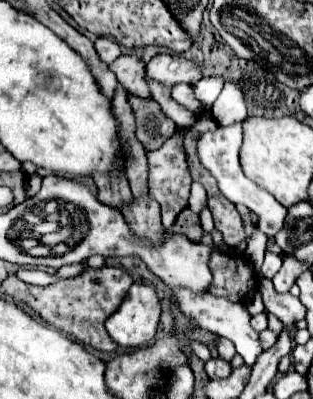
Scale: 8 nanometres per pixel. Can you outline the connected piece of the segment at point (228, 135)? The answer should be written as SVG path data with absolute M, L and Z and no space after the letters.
M231 124L227 126L227 130L215 130L215 132L205 132L199 136L197 142L197 150L199 150L199 158L203 162L203 166L217 178L219 182L219 190L223 192L223 196L227 200L231 200L233 204L245 204L251 212L255 212L259 216L259 230L265 234L275 236L285 222L287 216L287 208L281 206L275 198L271 198L271 194L267 194L263 188L259 188L255 182L251 182L239 164L239 148L241 148L241 124Z

